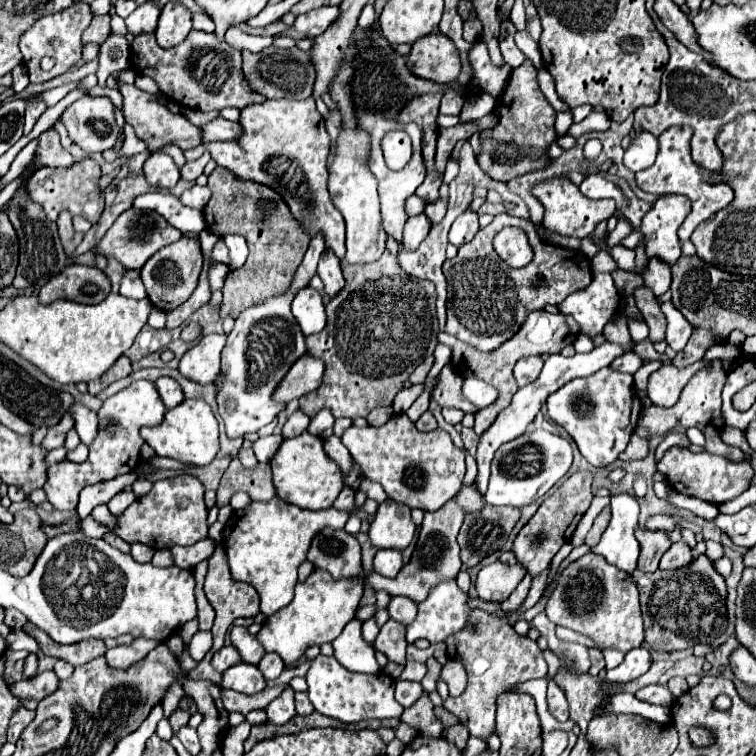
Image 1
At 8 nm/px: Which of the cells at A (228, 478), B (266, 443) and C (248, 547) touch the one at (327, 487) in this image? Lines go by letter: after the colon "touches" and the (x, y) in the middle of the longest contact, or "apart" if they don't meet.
A: touches (272, 479)
B: touches (276, 450)
C: touches (300, 506)

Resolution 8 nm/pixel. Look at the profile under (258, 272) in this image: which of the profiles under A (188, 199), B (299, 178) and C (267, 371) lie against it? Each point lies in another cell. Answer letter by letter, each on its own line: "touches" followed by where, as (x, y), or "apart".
A: touches (209, 197)
B: touches (271, 188)
C: touches (289, 285)

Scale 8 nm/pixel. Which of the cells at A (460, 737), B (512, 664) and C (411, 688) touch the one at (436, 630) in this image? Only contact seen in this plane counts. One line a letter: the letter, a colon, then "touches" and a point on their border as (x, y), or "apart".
A: apart
B: touches (462, 628)
C: apart

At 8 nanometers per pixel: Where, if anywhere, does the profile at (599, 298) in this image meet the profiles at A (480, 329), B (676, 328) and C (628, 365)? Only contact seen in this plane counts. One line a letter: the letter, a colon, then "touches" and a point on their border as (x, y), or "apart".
A: touches (577, 290)
B: apart
C: apart

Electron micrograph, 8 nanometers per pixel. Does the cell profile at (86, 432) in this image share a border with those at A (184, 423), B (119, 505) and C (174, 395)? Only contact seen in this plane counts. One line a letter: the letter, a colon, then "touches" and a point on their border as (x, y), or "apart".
A: apart
B: apart
C: apart

